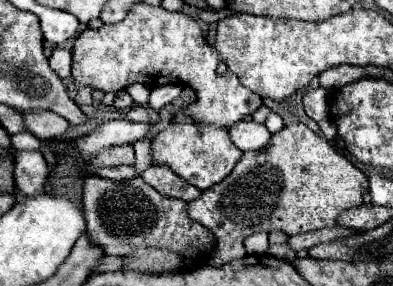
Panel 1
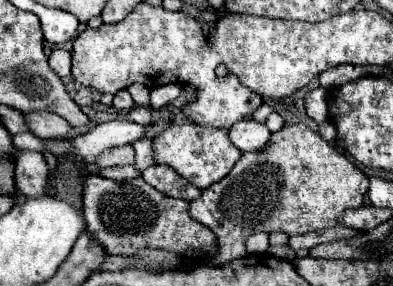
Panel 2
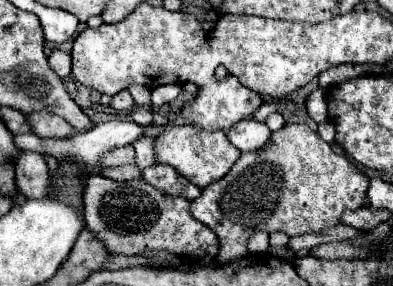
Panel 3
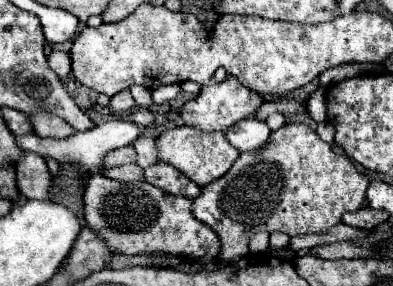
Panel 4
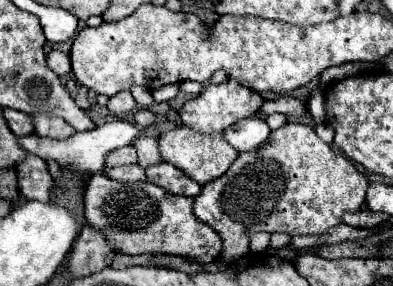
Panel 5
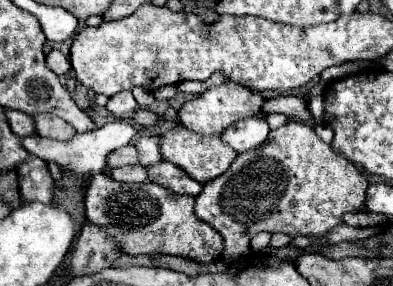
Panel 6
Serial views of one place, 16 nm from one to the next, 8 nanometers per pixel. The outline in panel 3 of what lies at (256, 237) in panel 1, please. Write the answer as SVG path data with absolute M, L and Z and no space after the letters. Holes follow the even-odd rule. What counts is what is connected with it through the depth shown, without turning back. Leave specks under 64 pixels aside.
M256 232L250 240L248 240L248 250L252 254L264 254L268 250L268 232Z

